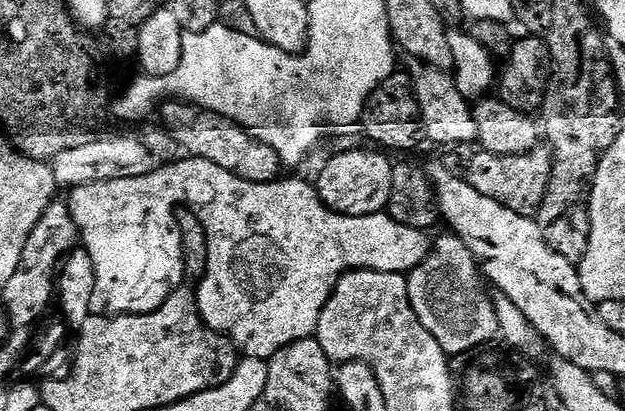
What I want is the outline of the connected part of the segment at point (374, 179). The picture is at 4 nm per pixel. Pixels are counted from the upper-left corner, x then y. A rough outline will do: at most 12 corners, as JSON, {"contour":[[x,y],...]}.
{"contour":[[344,151],[314,186],[331,211],[378,215],[390,201],[393,160]]}

